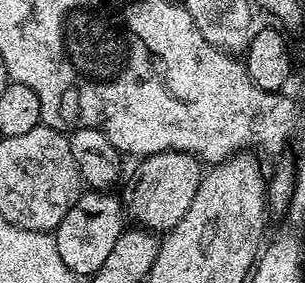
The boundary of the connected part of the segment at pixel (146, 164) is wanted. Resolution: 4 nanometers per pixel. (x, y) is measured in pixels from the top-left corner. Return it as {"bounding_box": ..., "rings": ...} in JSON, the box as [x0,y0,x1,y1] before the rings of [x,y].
{"bounding_box":[121,150,205,232],"rings":[[[166,150],[146,155],[143,162],[131,174],[127,187],[121,193],[121,201],[126,217],[144,230],[166,232],[172,230],[189,212],[189,204],[193,204],[193,196],[197,196],[199,181],[205,173],[200,159],[193,154],[180,150]]]}

